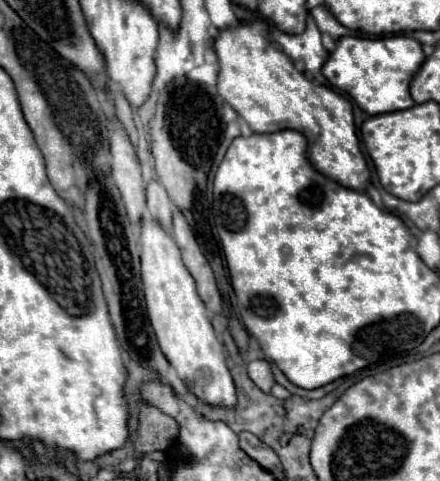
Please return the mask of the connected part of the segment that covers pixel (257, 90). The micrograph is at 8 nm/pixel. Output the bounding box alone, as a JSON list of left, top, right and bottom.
[215,22,369,190]

